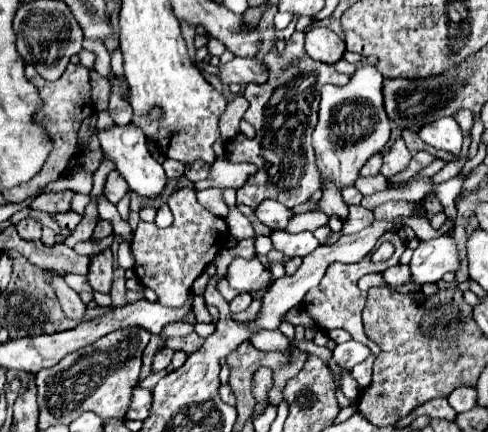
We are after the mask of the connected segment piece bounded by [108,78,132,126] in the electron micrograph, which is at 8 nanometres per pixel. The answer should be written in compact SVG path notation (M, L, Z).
M112 78L112 84L114 84L114 90L112 90L112 96L110 96L110 106L108 106L108 112L110 112L110 116L114 118L114 122L116 124L120 124L120 126L124 126L124 124L130 124L130 120L132 120L132 108L130 108L130 104L122 98L122 84L116 80L116 78Z

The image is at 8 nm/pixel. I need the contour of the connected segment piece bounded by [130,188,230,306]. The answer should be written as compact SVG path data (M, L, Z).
M184 188L170 196L168 206L174 214L174 222L168 228L158 228L154 222L140 222L134 238L130 242L130 250L136 258L134 272L138 280L152 288L158 296L158 302L164 306L180 306L188 300L188 290L192 282L204 272L204 268L218 256L218 252L226 246L230 234L224 218L214 216L196 200L194 188Z

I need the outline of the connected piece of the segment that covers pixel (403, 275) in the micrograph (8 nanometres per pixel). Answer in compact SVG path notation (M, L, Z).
M394 266L390 270L386 270L384 280L392 286L400 286L400 284L408 284L408 266Z

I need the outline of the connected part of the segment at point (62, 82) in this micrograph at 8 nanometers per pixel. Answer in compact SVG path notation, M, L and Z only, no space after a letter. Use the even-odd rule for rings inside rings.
M68 64L66 72L62 74L62 78L58 78L56 82L48 82L44 78L40 78L40 74L32 68L32 66L26 66L26 78L30 82L36 84L36 88L40 90L40 98L44 102L44 108L40 110L40 114L36 116L36 122L42 124L54 138L54 150L50 152L50 158L46 160L42 172L32 178L30 182L26 184L20 184L16 188L10 188L4 192L4 198L8 202L24 202L26 198L32 198L32 196L38 196L46 190L46 186L58 178L62 178L62 174L66 172L68 168L68 162L70 158L74 158L78 154L78 130L82 126L82 120L92 116L94 112L94 102L92 102L92 96L90 96L90 76L88 76L88 70L78 64ZM78 128L78 130L76 130Z

